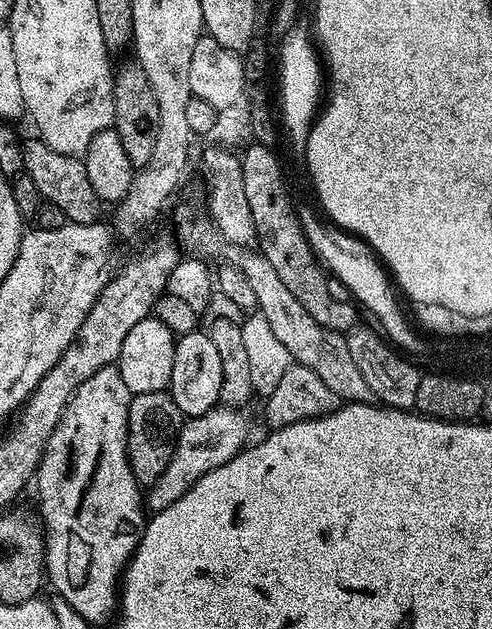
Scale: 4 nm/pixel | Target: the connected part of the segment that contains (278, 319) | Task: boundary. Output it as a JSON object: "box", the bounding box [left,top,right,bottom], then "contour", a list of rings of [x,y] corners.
{"box":[236,250,370,401],"contour":[[[246,250],[239,256],[242,257],[236,260],[236,267],[252,285],[252,291],[258,299],[257,311],[262,312],[264,318],[268,318],[276,338],[288,349],[291,361],[308,366],[308,370],[318,375],[324,382],[324,386],[328,386],[328,390],[332,390],[332,394],[338,396],[339,401],[369,401],[370,387],[368,382],[364,382],[364,374],[360,374],[355,360],[352,359],[345,335],[320,326],[320,322],[316,322],[316,318],[312,318],[312,314],[308,314],[308,310],[304,310],[304,306],[300,306],[296,298],[292,298],[288,286],[280,282],[280,274],[272,270],[272,262],[268,262],[268,258],[264,258],[261,252]]]}

